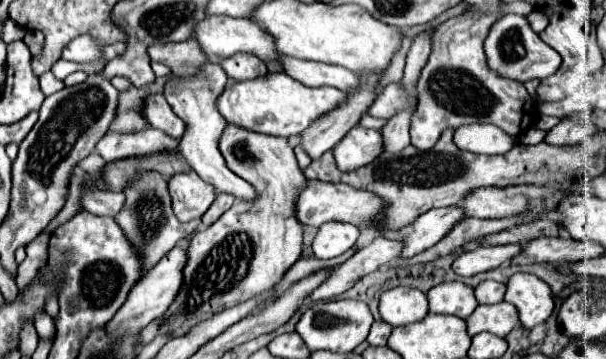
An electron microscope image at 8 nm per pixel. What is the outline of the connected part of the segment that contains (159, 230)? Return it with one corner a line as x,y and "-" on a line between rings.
144,173
132,187
124,189
124,195
126,195
126,203
114,219
144,257
144,271
148,271
154,263
158,263
180,239
188,237
200,225
200,219
192,219
188,223
180,223
176,219
168,199
166,181
156,173

